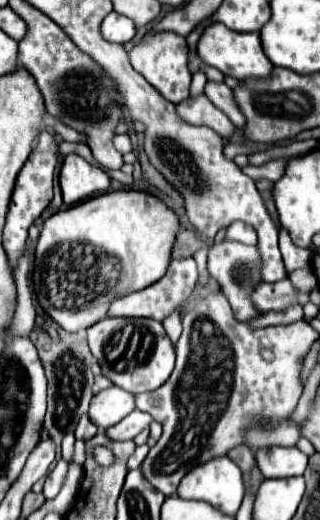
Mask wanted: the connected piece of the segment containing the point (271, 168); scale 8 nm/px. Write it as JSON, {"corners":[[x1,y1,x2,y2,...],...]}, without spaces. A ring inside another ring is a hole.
{"corners":[[282,157,282,159,274,159,274,161,268,161,260,167,242,167,242,171,254,179,254,181,260,181,260,179,266,179,266,181,278,181,282,175,284,175,284,165,288,163,288,157]]}

